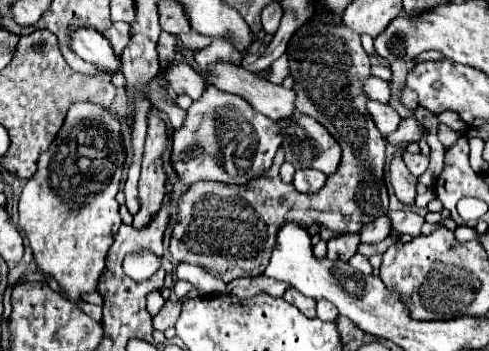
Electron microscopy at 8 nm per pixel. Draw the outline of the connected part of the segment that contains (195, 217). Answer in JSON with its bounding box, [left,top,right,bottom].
[168,21,388,283]

